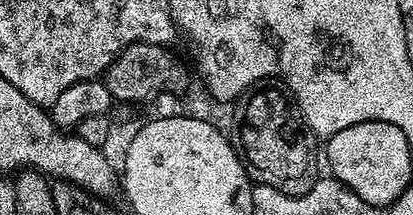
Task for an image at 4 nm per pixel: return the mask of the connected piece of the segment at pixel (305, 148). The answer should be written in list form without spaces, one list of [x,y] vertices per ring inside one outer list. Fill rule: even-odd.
[[[258,82],[237,97],[235,107],[232,135],[239,141],[239,155],[245,162],[250,181],[266,184],[288,196],[307,194],[307,190],[311,190],[313,183],[319,179],[319,138],[307,126],[305,115],[297,109],[288,91],[277,82]]]

